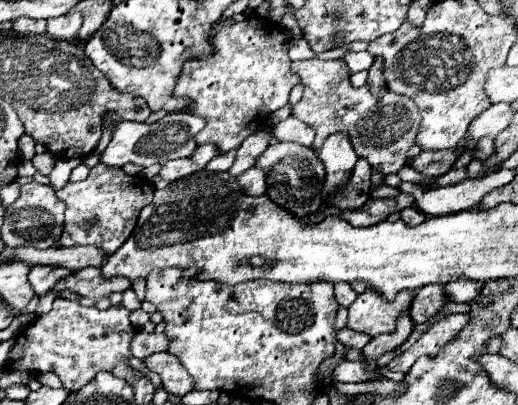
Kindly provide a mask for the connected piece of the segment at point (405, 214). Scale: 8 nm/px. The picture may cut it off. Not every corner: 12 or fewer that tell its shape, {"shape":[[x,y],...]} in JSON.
{"shape":[[416,207],[400,211],[400,219],[408,225],[420,225],[426,215]]}

